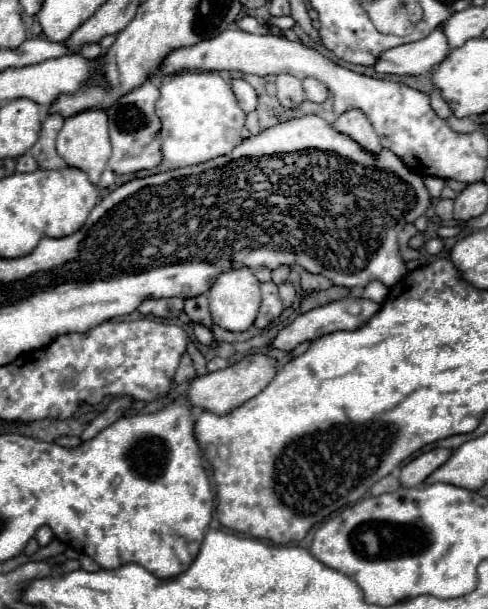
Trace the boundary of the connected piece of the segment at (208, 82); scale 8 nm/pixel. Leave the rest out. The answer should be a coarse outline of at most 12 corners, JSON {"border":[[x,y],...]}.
{"border":[[217,72],[161,82],[169,168],[229,154],[245,114]]}

